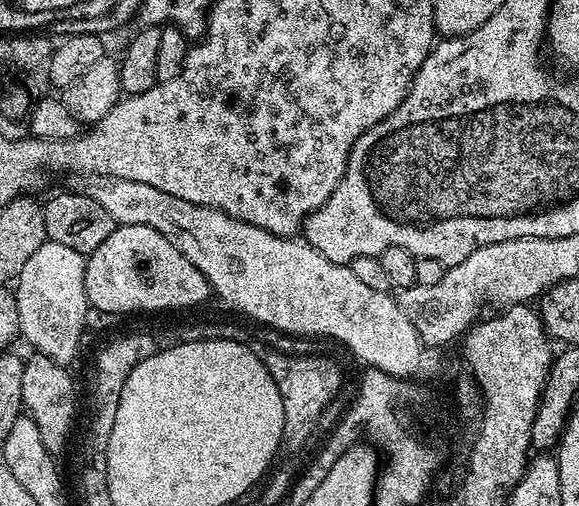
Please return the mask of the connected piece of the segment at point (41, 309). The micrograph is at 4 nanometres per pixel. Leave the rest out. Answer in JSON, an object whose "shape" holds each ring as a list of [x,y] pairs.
{"shape":[[[44,241],[40,248],[32,253],[28,262],[16,279],[18,311],[21,337],[37,353],[48,356],[63,364],[78,354],[78,345],[82,342],[82,329],[86,326],[86,289],[84,288],[84,272],[86,258],[80,252],[72,252],[64,244]]]}

